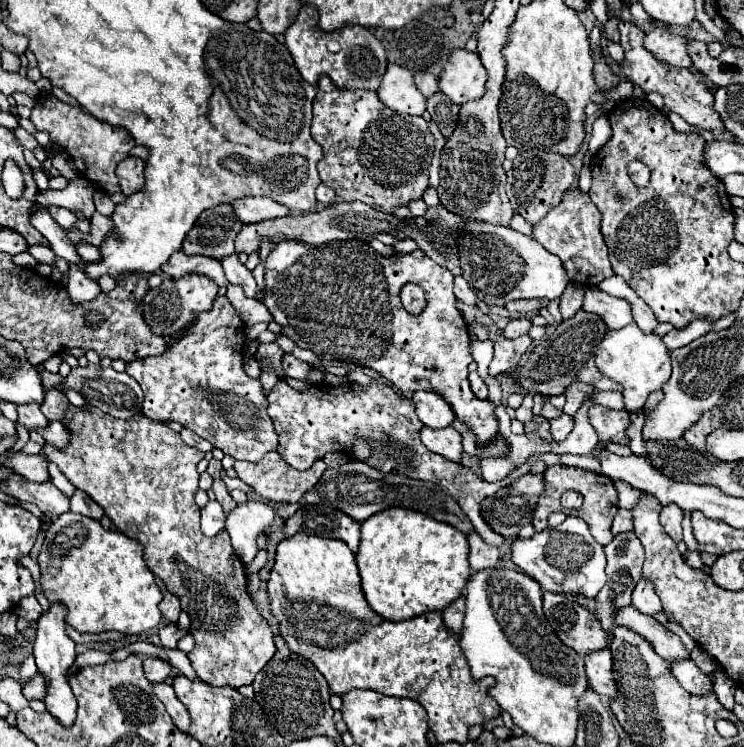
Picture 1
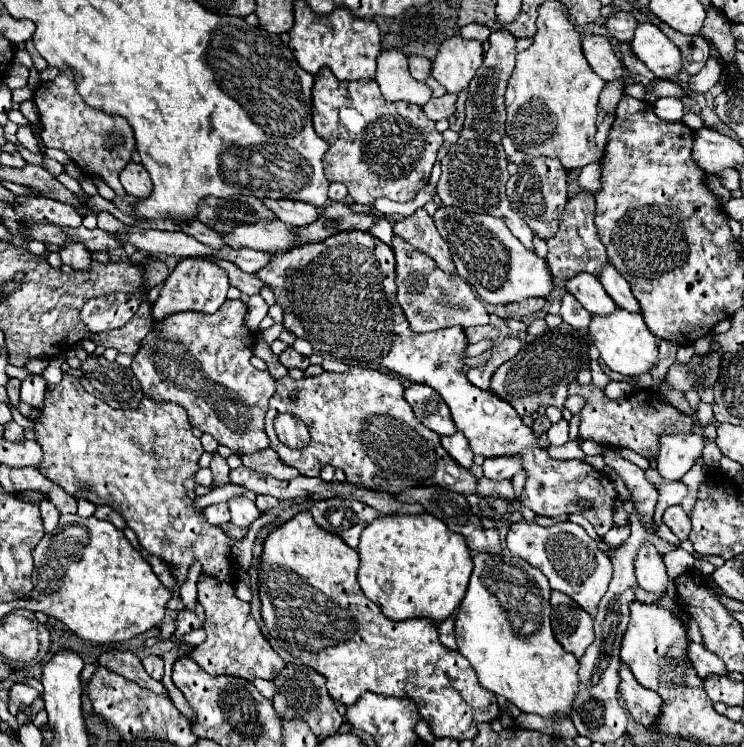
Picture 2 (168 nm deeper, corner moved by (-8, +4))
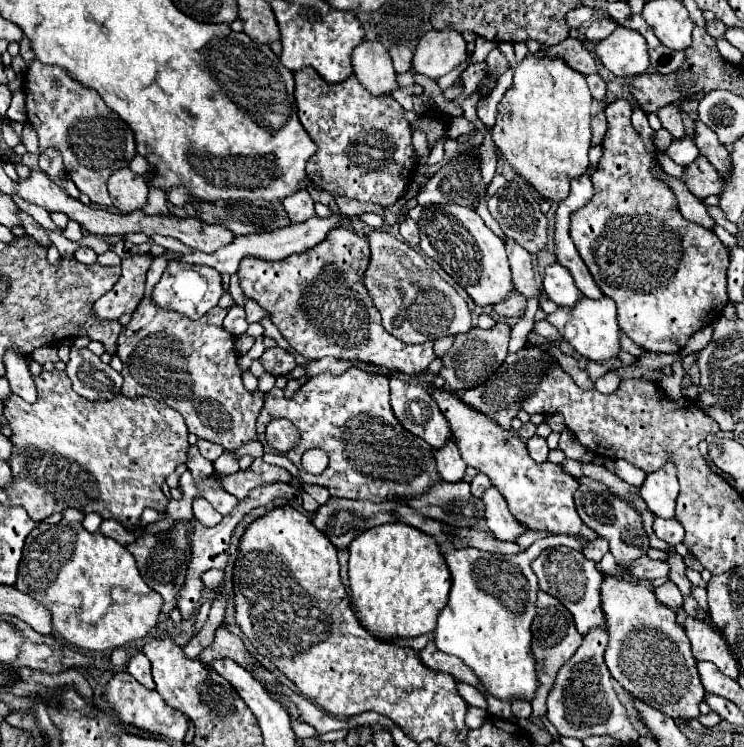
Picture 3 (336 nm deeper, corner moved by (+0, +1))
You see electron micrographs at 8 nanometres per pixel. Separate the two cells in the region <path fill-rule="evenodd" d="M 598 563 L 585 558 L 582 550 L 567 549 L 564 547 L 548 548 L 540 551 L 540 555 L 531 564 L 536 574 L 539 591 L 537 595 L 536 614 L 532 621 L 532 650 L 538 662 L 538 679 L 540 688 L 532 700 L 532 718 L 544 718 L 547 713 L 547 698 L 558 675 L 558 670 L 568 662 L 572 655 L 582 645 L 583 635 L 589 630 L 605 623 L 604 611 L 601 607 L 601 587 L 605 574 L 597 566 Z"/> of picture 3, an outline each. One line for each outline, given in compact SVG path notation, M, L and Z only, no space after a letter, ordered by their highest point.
M564 547L540 551L540 555L531 564L539 583L539 591L555 596L568 608L573 616L576 630L582 635L605 623L605 615L601 607L601 587L605 574L597 565L598 563L585 558L582 550Z
M538 591L536 614L532 621L532 650L536 662L538 662L538 679L540 688L536 692L536 697L532 700L532 718L544 718L547 713L547 698L558 675L558 670L564 663L568 662L572 655L582 645L583 635L578 633L571 612L568 608L550 594Z

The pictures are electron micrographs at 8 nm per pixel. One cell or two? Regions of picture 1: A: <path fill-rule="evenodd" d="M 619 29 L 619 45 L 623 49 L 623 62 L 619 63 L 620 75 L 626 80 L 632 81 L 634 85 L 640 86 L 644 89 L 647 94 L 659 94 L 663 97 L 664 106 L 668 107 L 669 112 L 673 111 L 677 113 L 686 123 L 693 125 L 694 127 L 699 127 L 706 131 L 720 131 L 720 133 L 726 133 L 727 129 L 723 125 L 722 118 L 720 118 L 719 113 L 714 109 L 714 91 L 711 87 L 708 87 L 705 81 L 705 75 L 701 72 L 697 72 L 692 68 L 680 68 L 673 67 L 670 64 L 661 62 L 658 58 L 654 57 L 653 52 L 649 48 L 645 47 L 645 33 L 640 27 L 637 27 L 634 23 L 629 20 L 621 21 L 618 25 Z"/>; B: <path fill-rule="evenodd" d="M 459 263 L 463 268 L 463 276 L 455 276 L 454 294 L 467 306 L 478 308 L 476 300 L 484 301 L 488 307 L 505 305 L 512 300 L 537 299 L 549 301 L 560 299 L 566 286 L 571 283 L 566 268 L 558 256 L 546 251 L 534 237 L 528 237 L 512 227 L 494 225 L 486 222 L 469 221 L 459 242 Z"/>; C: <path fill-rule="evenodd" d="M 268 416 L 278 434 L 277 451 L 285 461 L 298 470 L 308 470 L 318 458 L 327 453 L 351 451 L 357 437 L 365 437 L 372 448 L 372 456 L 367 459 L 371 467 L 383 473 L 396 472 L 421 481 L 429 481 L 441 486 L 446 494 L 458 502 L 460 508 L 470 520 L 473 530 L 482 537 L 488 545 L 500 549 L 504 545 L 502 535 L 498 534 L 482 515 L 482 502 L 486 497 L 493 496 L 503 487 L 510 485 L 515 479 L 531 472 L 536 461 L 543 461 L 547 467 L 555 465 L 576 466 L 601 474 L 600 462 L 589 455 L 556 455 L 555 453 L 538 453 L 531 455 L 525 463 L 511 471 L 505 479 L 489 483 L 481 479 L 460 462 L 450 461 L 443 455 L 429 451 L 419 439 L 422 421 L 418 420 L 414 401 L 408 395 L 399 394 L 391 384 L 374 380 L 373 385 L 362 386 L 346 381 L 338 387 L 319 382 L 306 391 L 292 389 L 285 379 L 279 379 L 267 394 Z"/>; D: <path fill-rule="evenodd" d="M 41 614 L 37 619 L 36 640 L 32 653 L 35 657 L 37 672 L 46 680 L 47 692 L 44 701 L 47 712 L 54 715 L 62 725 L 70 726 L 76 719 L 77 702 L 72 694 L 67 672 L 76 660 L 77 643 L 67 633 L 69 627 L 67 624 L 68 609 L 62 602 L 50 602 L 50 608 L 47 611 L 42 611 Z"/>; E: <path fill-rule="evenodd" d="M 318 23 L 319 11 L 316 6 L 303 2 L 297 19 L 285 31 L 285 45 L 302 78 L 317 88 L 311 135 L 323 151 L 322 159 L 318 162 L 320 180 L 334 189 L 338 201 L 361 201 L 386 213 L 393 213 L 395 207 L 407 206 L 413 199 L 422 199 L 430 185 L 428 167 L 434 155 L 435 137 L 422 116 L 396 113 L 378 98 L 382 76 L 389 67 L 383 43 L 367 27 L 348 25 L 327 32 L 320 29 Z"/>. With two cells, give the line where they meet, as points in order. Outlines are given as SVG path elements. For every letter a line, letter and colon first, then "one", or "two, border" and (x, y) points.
A: one
B: two, border (463, 275), (463, 278), (475, 292), (477, 298)
C: one
D: one
E: two, border (317, 87), (317, 82), (326, 75), (339, 88), (376, 91)

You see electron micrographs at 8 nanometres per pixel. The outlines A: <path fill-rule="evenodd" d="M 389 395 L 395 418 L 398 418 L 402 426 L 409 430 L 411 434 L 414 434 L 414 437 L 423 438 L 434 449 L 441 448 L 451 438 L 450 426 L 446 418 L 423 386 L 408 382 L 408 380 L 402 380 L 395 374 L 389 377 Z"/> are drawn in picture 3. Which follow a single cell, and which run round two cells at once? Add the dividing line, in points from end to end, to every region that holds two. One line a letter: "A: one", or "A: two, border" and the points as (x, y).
A: one

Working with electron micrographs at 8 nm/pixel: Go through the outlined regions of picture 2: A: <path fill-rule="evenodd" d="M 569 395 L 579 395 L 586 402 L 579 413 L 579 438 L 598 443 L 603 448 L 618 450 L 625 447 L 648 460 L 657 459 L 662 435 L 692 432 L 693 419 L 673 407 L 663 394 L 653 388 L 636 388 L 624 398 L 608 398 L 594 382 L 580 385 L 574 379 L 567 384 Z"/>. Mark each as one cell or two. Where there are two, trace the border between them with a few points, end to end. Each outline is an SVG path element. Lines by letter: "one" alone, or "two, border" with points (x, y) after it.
A: one

